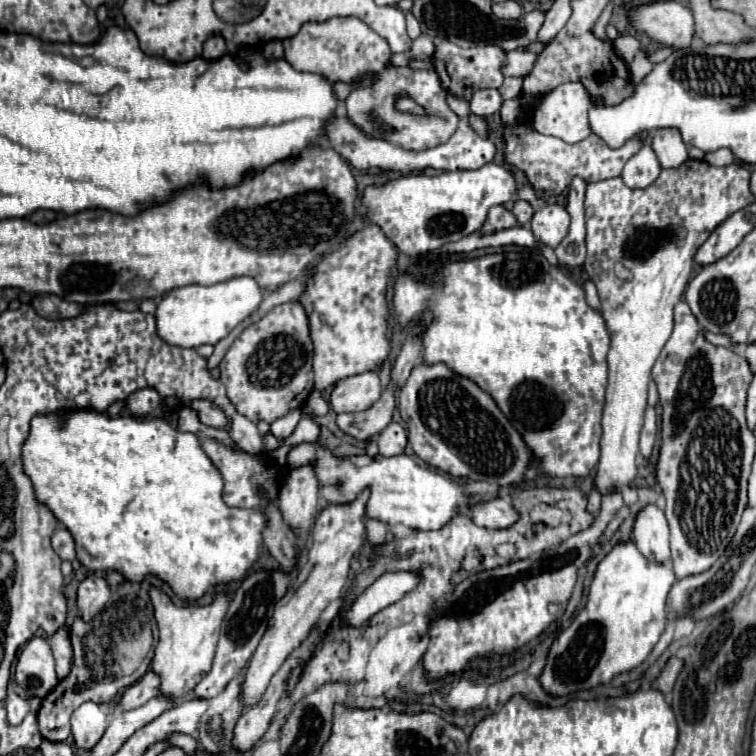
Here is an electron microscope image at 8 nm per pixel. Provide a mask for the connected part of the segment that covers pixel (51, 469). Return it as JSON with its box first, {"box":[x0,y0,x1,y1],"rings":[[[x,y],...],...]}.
{"box":[23,409,267,601],"rings":[[[79,409],[79,411],[61,411],[61,413],[51,413],[51,415],[37,415],[33,417],[31,423],[31,433],[29,439],[25,441],[23,447],[23,467],[29,479],[33,479],[33,489],[37,491],[37,499],[45,503],[57,519],[69,527],[69,531],[75,537],[77,545],[77,559],[89,569],[89,571],[119,571],[123,573],[129,581],[143,581],[147,575],[155,575],[161,581],[165,581],[173,593],[183,599],[183,601],[195,601],[203,597],[211,587],[215,585],[227,585],[233,581],[241,581],[247,571],[257,563],[261,549],[263,549],[263,531],[267,527],[267,517],[261,509],[239,509],[239,507],[227,507],[221,491],[223,491],[223,477],[219,469],[211,463],[211,459],[205,455],[201,441],[193,433],[183,433],[177,431],[165,417],[151,417],[151,419],[135,419],[131,415],[119,415],[115,419]]]}

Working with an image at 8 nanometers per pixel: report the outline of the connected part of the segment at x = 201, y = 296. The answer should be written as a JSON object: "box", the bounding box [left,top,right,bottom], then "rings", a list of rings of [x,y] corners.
{"box":[157,277,263,347],"rings":[[[235,277],[215,285],[187,285],[163,295],[157,305],[157,333],[175,347],[199,347],[203,343],[215,345],[227,337],[239,323],[255,313],[263,301],[263,289],[253,277]]]}

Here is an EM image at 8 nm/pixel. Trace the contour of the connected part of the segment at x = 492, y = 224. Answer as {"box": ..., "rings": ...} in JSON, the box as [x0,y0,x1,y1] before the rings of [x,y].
{"box":[479,205,519,235],"rings":[[[493,205],[487,213],[487,219],[483,223],[483,227],[479,229],[481,235],[489,235],[489,233],[495,233],[495,231],[501,231],[501,229],[511,229],[511,227],[517,227],[519,221],[515,219],[515,215],[505,207],[505,205]]]}

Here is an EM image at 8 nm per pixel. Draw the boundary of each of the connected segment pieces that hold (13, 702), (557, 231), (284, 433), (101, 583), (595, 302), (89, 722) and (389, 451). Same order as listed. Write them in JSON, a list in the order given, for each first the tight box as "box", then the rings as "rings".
[{"box":[7,693,41,725],"rings":[[[9,693],[9,697],[7,697],[7,719],[11,725],[19,725],[29,711],[37,713],[39,707],[41,707],[41,699],[33,697],[31,701],[25,701],[17,693]]]},{"box":[531,203,569,247],"rings":[[[549,203],[537,209],[531,219],[531,231],[535,239],[549,247],[557,247],[569,231],[569,213],[559,203]]]},{"box":[271,409,301,439],"rings":[[[293,409],[293,411],[289,411],[285,417],[275,419],[275,421],[271,423],[271,433],[273,433],[277,439],[285,439],[285,437],[289,437],[289,435],[293,433],[295,425],[299,423],[299,419],[301,419],[301,409]]]},{"box":[77,575,109,619],"rings":[[[87,575],[77,589],[77,607],[81,611],[83,619],[91,619],[95,617],[101,607],[109,601],[109,585],[103,577],[95,577],[95,575]]]},{"box":[583,281,601,309],"rings":[[[585,281],[583,283],[583,289],[585,289],[585,297],[587,297],[587,303],[593,307],[593,309],[599,309],[601,307],[601,301],[599,301],[599,295],[597,295],[597,289],[591,281]]]},{"box":[71,701,107,751],"rings":[[[93,701],[83,703],[75,713],[71,715],[71,727],[73,727],[73,737],[75,745],[79,751],[85,751],[101,739],[107,727],[107,715],[101,711],[101,707]]]},{"box":[377,421,407,457],"rings":[[[393,421],[387,425],[387,429],[379,435],[377,441],[379,441],[379,453],[385,457],[393,457],[405,451],[407,435],[405,435],[405,429]]]}]

